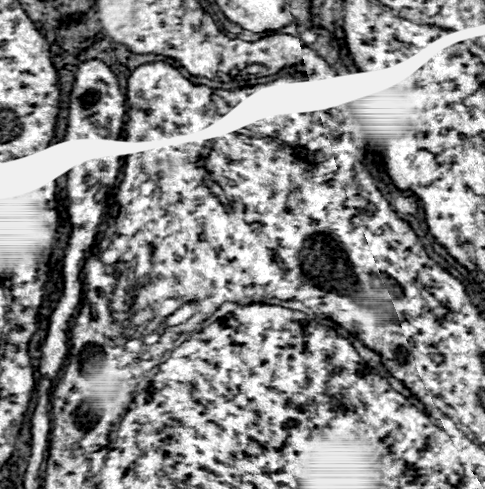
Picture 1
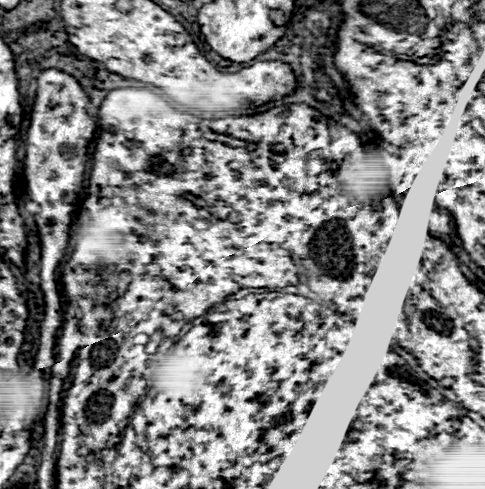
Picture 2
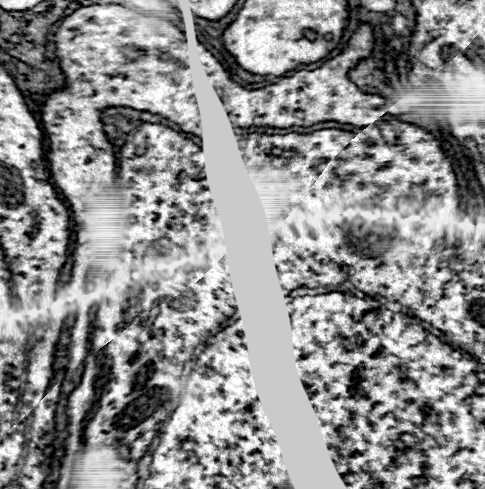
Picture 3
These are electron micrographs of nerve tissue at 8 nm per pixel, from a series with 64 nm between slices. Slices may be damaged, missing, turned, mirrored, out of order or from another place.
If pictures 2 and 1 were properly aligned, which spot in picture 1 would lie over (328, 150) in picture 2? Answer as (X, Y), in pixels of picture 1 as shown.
(338, 124)

